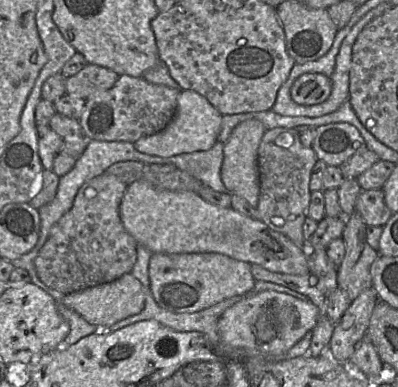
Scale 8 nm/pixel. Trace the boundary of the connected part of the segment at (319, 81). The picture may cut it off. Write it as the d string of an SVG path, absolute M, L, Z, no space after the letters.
M305 73L292 84L291 97L300 105L316 105L324 102L332 89L330 78L321 73Z

